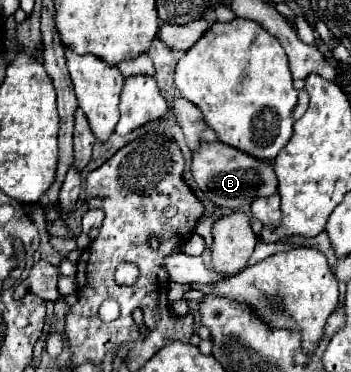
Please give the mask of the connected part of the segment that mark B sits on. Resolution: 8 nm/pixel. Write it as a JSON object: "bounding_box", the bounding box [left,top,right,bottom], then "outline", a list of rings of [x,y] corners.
{"bounding_box":[190,141,278,211],"outline":[[[202,141],[198,151],[192,155],[190,173],[194,175],[198,189],[218,207],[226,211],[242,209],[246,211],[256,197],[266,197],[276,193],[278,181],[272,171],[270,163],[262,163],[258,159],[250,159],[248,155],[242,155],[242,151],[236,151],[234,147],[228,147],[220,141],[206,143]]]}

